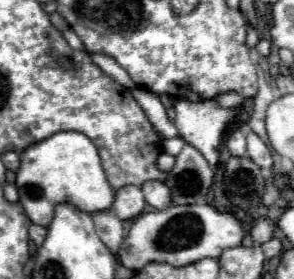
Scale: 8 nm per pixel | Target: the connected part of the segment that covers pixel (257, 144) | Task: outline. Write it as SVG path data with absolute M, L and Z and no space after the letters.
M248 133L248 157L258 165L258 167L272 167L272 153L268 149L268 145L256 135L256 133Z

